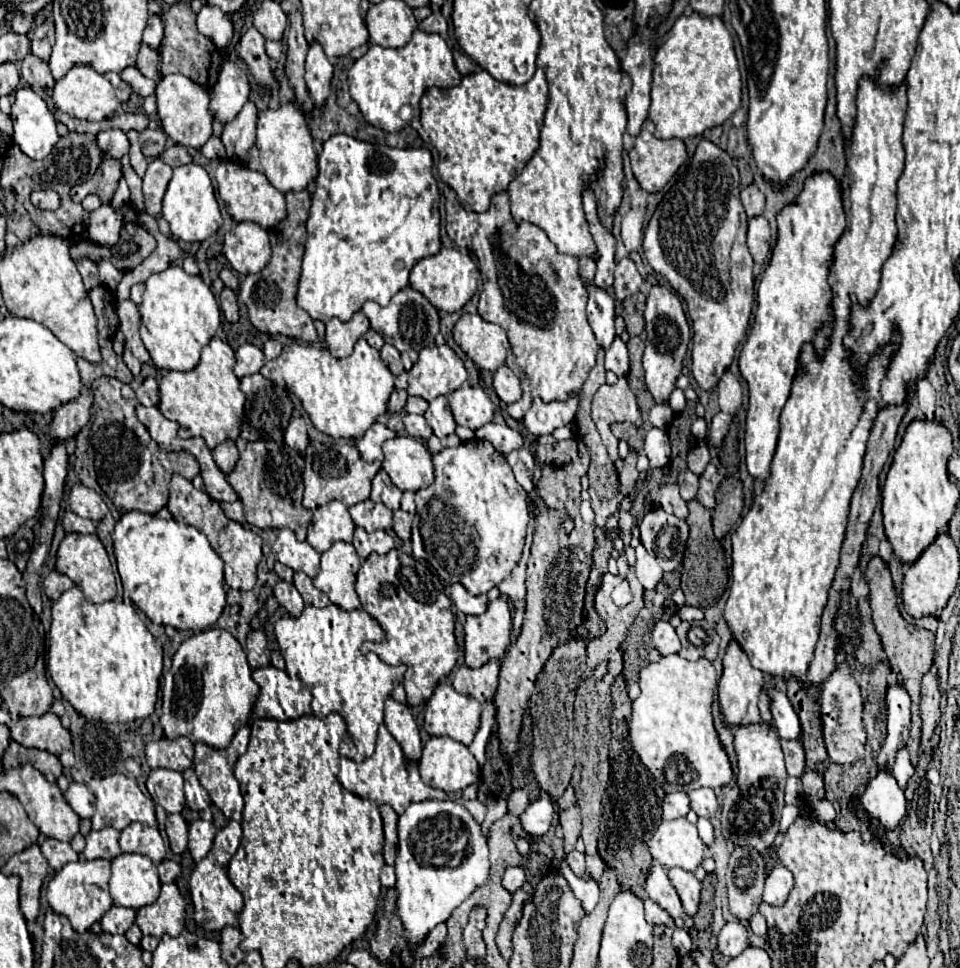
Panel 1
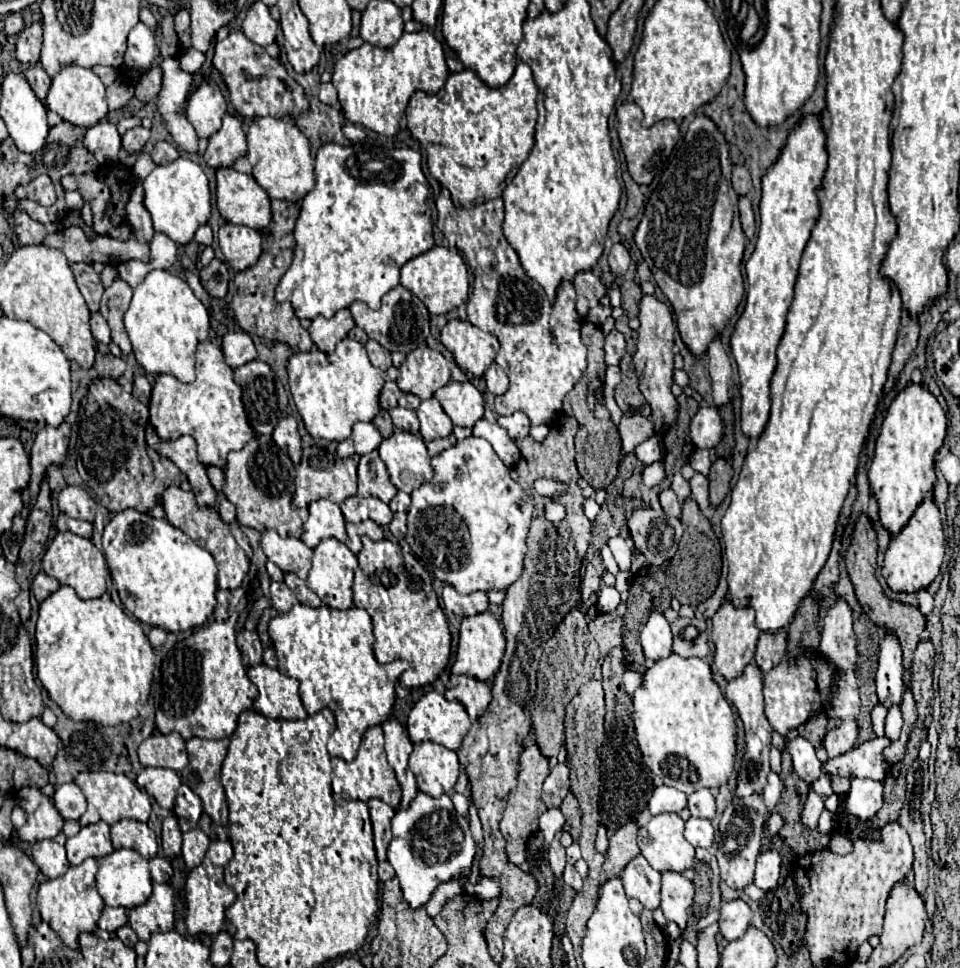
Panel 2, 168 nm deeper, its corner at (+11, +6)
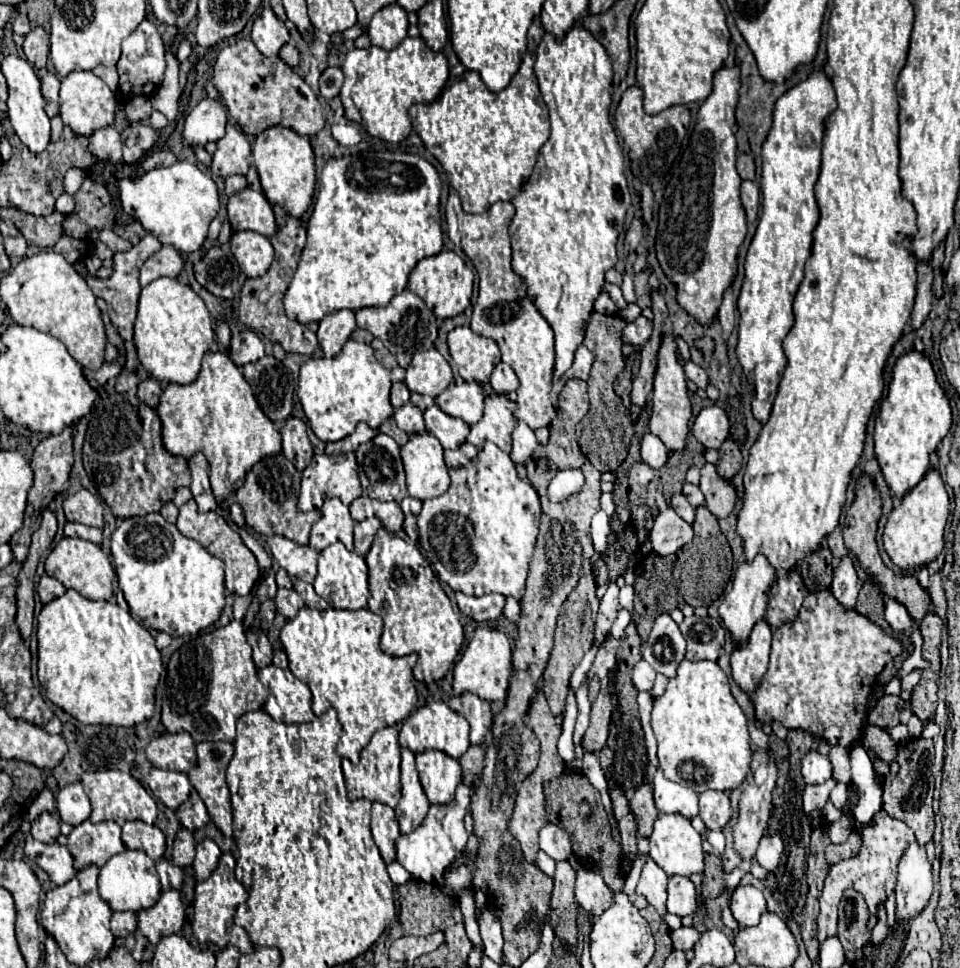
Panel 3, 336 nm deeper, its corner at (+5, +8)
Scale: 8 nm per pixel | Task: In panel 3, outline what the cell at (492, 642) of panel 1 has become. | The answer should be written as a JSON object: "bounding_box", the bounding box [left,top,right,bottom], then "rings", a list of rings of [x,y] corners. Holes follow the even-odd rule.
{"bounding_box":[454,626,512,702],"rings":[[[480,626],[474,632],[474,638],[466,646],[462,658],[454,666],[454,694],[472,692],[486,702],[500,702],[506,700],[508,684],[512,674],[512,648],[510,640],[504,632],[494,630],[490,626]]]}

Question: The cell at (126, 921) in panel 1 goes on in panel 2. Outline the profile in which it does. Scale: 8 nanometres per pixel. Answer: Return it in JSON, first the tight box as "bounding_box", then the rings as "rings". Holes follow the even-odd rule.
{"bounding_box":[98,906,128,932],"rings":[[[106,906],[106,908],[102,910],[100,920],[98,920],[98,928],[106,930],[106,932],[114,932],[114,930],[122,928],[126,922],[128,922],[128,910],[126,910],[126,908]]]}

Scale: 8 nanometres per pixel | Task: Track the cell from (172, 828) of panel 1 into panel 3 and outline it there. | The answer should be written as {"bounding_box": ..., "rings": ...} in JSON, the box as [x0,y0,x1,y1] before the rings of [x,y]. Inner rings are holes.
{"bounding_box":[172,828,196,866],"rings":[[[180,828],[180,832],[176,834],[174,840],[174,850],[172,850],[172,862],[176,866],[190,866],[194,862],[194,854],[196,854],[196,842],[192,838],[192,834],[186,828]]]}

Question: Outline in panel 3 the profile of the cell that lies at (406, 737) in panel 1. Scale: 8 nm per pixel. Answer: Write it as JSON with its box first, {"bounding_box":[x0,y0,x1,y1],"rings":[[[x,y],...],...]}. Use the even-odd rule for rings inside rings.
{"bounding_box":[396,750,430,834],"rings":[[[402,750],[402,798],[396,806],[396,818],[400,824],[400,834],[410,834],[422,824],[426,818],[426,810],[430,802],[420,786],[418,772],[414,766],[414,754],[410,750]]]}

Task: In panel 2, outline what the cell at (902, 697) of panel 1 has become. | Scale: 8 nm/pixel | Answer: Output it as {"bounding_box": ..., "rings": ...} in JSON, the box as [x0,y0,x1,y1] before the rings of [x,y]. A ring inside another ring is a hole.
{"bounding_box":[876,632,904,708],"rings":[[[892,632],[884,634],[884,642],[878,654],[878,672],[876,672],[876,694],[880,704],[886,708],[900,704],[904,682],[902,682],[902,650]]]}

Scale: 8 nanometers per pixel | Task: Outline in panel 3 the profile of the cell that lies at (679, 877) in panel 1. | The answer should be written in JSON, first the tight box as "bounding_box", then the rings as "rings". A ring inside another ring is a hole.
{"bounding_box":[667,876,696,916],"rings":[[[672,876],[667,884],[667,912],[688,916],[696,912],[696,888],[686,876]]]}

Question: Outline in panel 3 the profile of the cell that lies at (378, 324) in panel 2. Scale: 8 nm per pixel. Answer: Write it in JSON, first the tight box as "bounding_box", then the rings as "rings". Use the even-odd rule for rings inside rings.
{"bounding_box":[356,290,438,354],"rings":[[[410,290],[396,294],[390,300],[390,304],[384,308],[362,308],[362,310],[358,310],[356,322],[360,328],[368,330],[374,338],[380,338],[382,344],[392,354],[426,352],[430,348],[434,348],[434,340],[438,338],[438,322],[436,322],[434,312],[424,304],[422,298],[412,294]]]}

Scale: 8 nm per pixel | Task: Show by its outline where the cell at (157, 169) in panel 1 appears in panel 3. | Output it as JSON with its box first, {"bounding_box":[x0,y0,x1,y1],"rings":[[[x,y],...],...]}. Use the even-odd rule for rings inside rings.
{"bounding_box":[74,234,162,342],"rings":[[[146,234],[132,250],[128,252],[118,252],[114,254],[114,274],[106,280],[98,278],[98,276],[92,276],[92,274],[86,274],[86,268],[82,266],[82,262],[76,262],[74,268],[76,272],[90,284],[92,292],[100,298],[106,300],[108,304],[108,314],[110,314],[110,320],[112,320],[112,326],[120,332],[122,340],[128,342],[132,340],[132,328],[134,328],[134,320],[136,320],[136,312],[138,312],[138,296],[140,296],[140,284],[138,284],[138,274],[140,274],[140,268],[142,264],[146,262],[146,258],[150,258],[154,252],[158,252],[162,248],[162,244],[158,242],[158,238],[154,238],[152,234]]]}

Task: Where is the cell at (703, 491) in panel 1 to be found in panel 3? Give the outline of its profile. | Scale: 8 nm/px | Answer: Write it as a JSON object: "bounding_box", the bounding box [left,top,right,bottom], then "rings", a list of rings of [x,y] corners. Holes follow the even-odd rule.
{"bounding_box":[700,464,738,518],"rings":[[[706,464],[702,468],[700,478],[700,490],[706,496],[708,510],[718,518],[728,518],[738,502],[736,486],[728,480],[724,480],[714,464]]]}

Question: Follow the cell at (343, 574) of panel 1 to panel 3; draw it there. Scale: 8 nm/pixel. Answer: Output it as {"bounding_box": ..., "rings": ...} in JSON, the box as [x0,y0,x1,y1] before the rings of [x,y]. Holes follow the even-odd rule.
{"bounding_box":[314,542,370,610],"rings":[[[342,542],[324,548],[318,556],[318,576],[314,582],[314,590],[334,608],[342,608],[342,610],[366,608],[370,590],[368,590],[368,566],[364,558],[358,556],[356,552],[348,552],[342,546]]]}

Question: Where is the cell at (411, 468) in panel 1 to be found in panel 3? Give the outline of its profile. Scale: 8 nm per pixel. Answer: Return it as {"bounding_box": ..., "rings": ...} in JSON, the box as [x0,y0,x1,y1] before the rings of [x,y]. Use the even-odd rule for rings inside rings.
{"bounding_box":[402,434,450,500],"rings":[[[416,434],[402,446],[406,484],[412,498],[428,500],[450,488],[444,448],[432,434]]]}

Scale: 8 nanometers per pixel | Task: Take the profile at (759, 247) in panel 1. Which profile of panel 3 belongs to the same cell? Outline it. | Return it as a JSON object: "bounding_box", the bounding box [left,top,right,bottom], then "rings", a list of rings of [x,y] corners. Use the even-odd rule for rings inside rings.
{"bounding_box":[742,180,760,222],"rings":[[[750,180],[742,182],[742,206],[748,222],[754,222],[760,208],[760,188],[756,186],[756,182],[750,182]]]}

